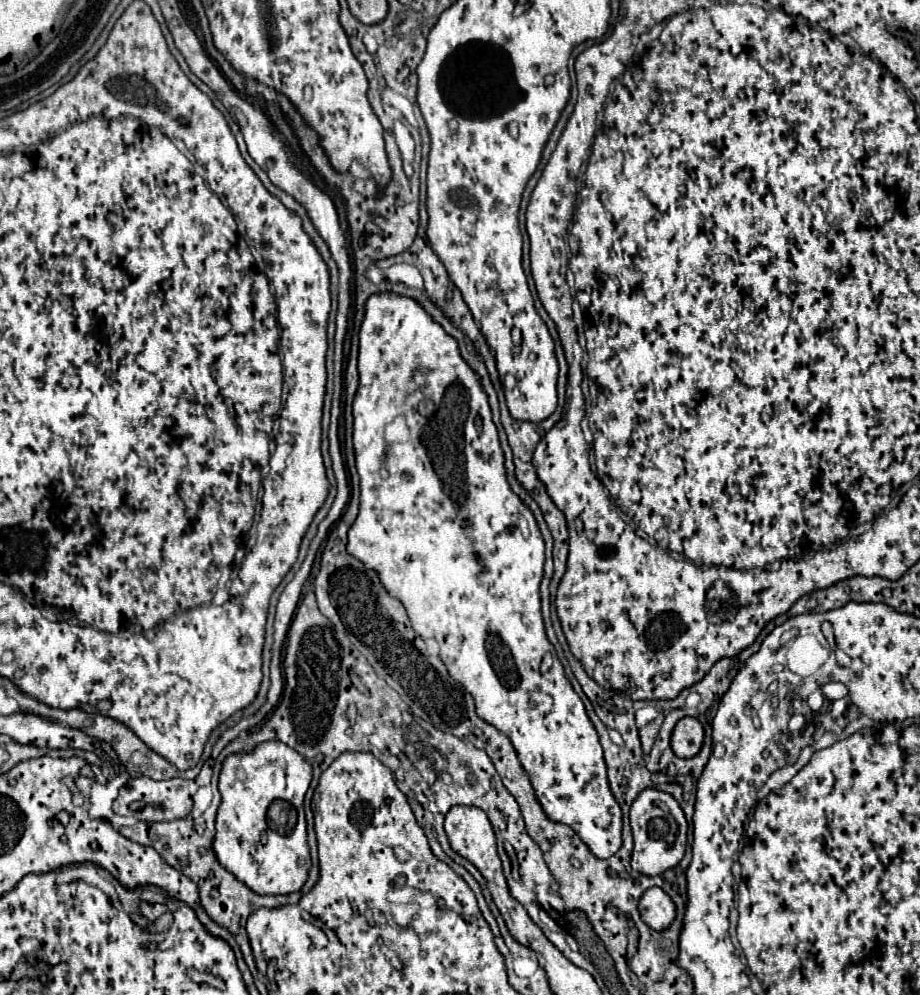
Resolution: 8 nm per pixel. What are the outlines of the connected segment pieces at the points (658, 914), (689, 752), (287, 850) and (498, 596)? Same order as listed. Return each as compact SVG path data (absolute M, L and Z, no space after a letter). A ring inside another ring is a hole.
M649 888L639 902L639 914L653 930L665 930L675 920L675 904L661 888Z
M681 718L673 730L671 746L675 756L693 758L703 746L703 724L697 718Z
M271 740L251 752L229 754L219 774L221 806L217 810L213 852L219 864L257 894L297 892L311 868L303 796L311 784L311 764L291 746Z
M383 292L383 294L369 296L369 300L365 304L365 318L363 318L361 330L359 330L359 364L357 364L357 368L359 368L359 388L357 388L357 394L353 400L353 416L355 416L353 446L355 446L357 472L361 476L361 496L359 496L357 520L353 522L353 526L347 532L347 536L349 536L347 552L351 556L355 556L357 560L361 560L367 568L371 568L379 574L385 590L393 598L399 598L403 602L413 630L423 640L433 638L439 642L439 648L441 648L439 656L441 656L443 664L447 666L447 672L459 684L463 684L463 688L473 696L477 716L483 718L487 724L495 726L501 734L505 734L511 740L511 744L519 756L519 762L521 762L523 770L527 772L527 776L533 784L533 790L537 794L537 800L541 802L547 818L553 822L561 822L561 824L571 826L597 858L601 858L601 860L611 858L621 848L621 824L623 824L621 806L615 800L615 796L611 794L611 788L607 782L607 766L603 760L603 748L599 744L597 730L595 730L593 722L589 720L581 698L575 694L571 682L565 678L563 666L555 656L555 648L547 640L547 634L545 634L545 626L543 626L543 618L541 618L541 594L539 594L539 584L543 580L543 564L545 564L545 542L543 542L543 536L539 532L539 526L537 526L533 512L521 502L521 498L511 490L511 486L507 482L505 456L503 456L503 450L499 444L497 428L495 428L493 418L491 418L487 394L481 386L481 378L461 358L459 342L453 336L449 336L423 310L423 306L417 300L407 298L407 296L399 296L395 292ZM421 402L423 402L423 406L429 406L429 412L423 414L419 410ZM397 416L405 416L411 436L403 444L395 444L395 446L391 444L389 446L383 438L383 428L385 428L385 424L393 422ZM547 654L553 656L553 662L551 662L551 668L547 672L541 672L541 664L543 664L543 658Z

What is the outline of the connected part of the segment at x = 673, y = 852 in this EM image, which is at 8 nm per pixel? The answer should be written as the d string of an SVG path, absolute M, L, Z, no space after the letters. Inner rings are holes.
M653 788L643 790L633 802L629 818L631 818L633 838L635 838L635 848L631 858L633 870L645 876L659 876L681 862L687 844L687 820L681 806L671 794Z

